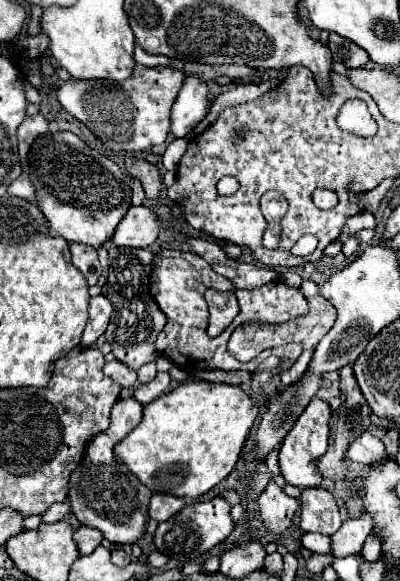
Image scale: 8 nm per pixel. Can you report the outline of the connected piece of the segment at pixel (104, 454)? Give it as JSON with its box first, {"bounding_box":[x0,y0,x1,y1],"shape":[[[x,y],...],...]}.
{"bounding_box":[68,397,152,545],"shape":[[[130,397],[130,399],[118,399],[112,407],[112,423],[108,431],[102,435],[96,435],[84,453],[82,467],[76,467],[70,475],[68,485],[68,499],[74,517],[88,527],[98,529],[106,541],[114,545],[122,543],[136,543],[144,529],[146,529],[146,507],[150,503],[152,491],[142,485],[122,463],[116,461],[112,447],[122,441],[142,419],[142,405]]]}

